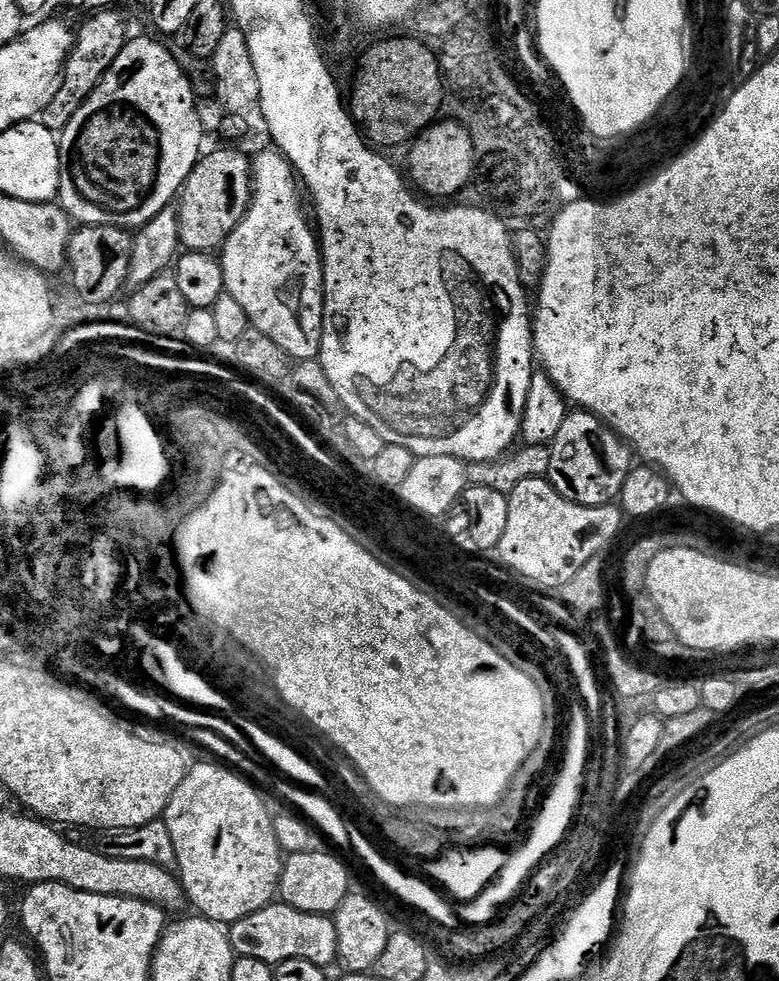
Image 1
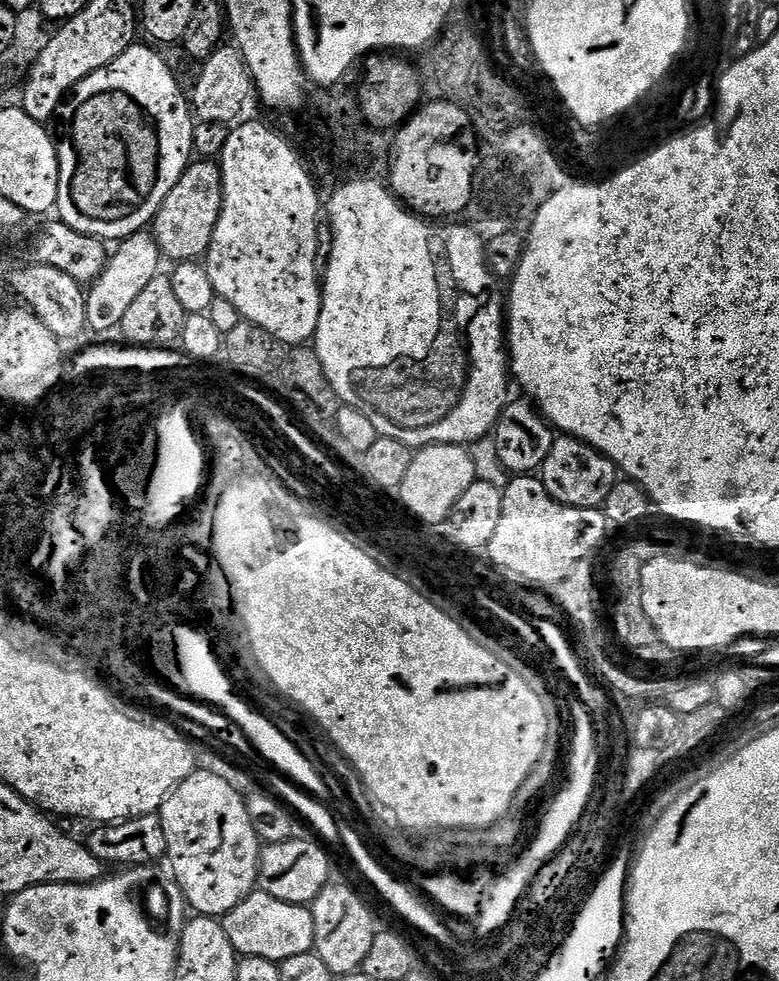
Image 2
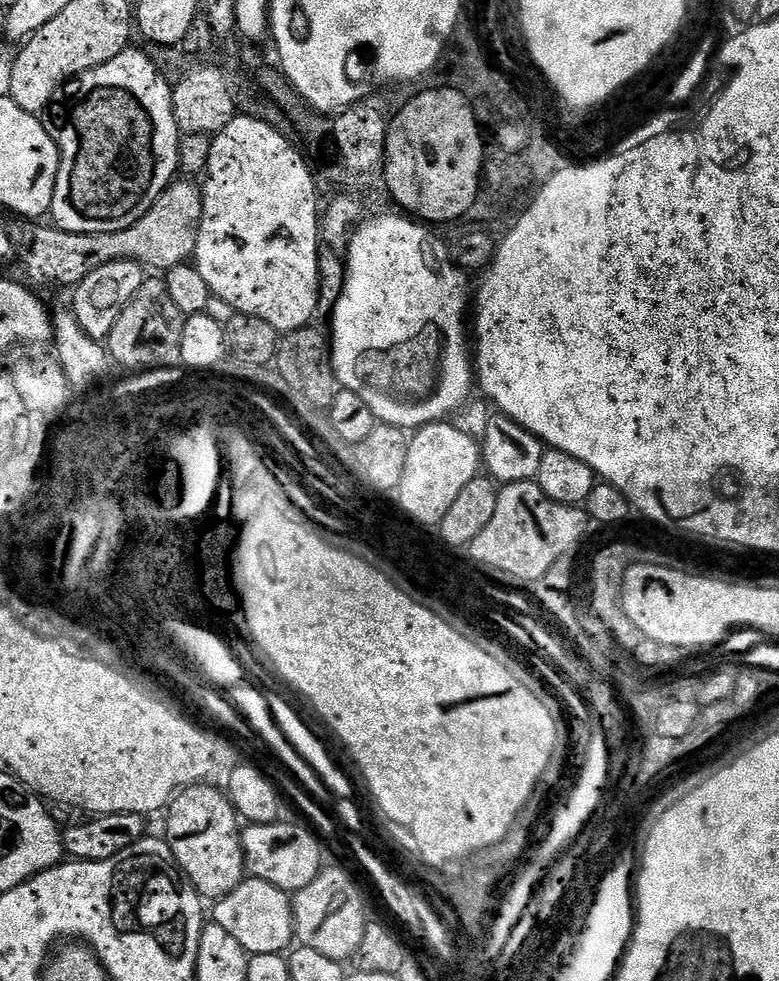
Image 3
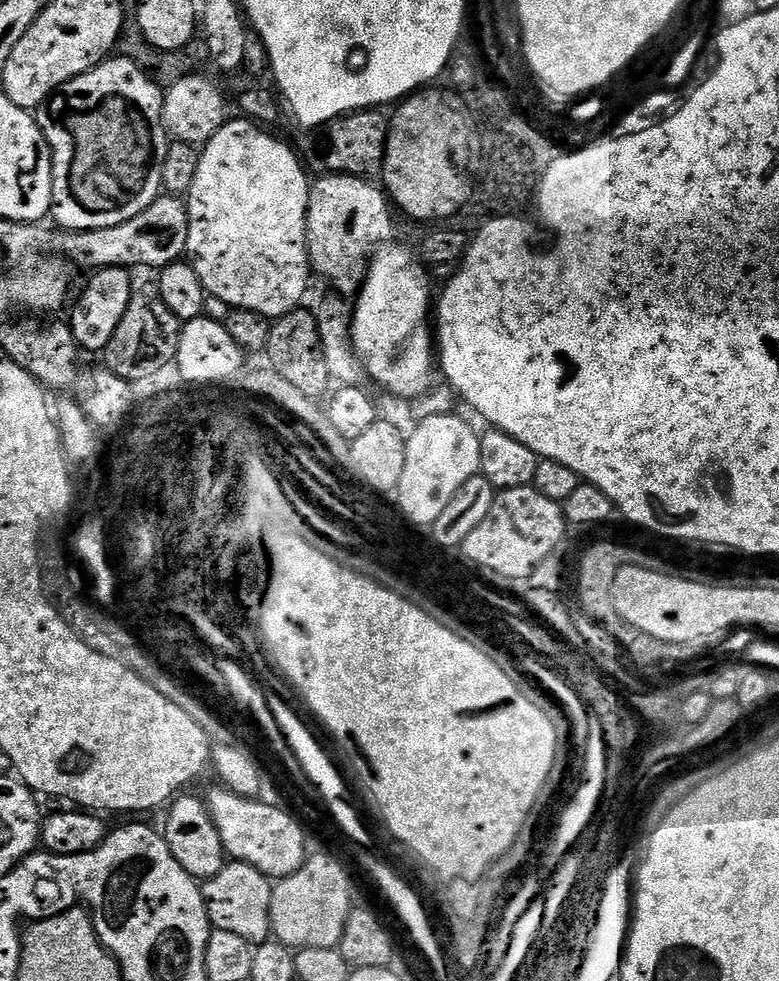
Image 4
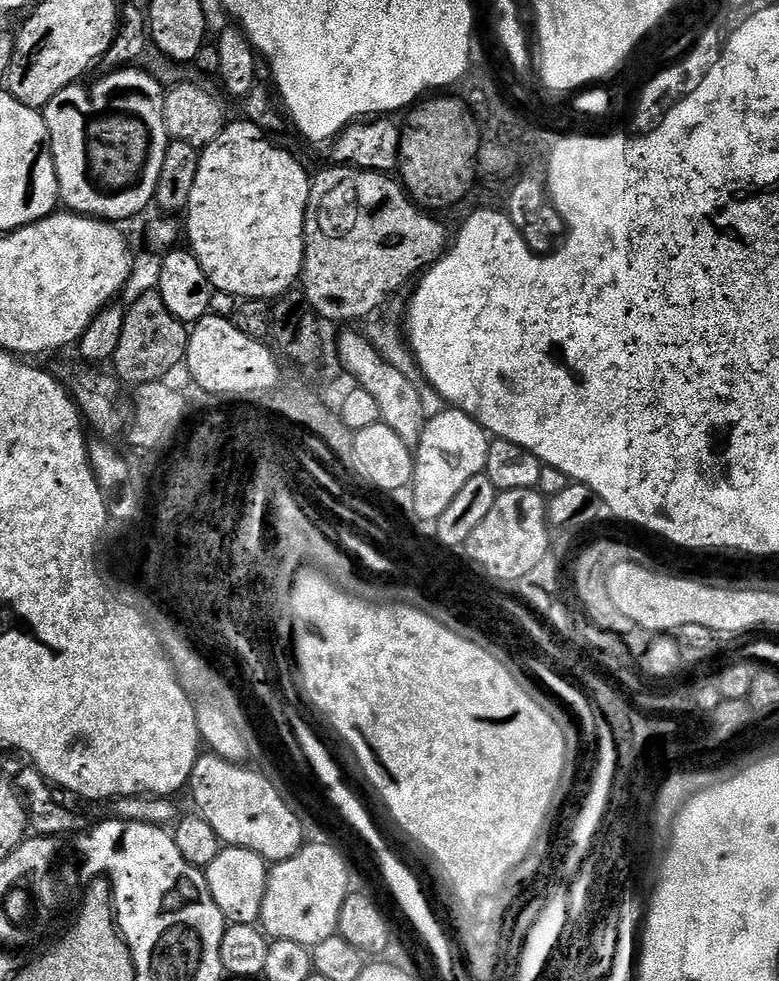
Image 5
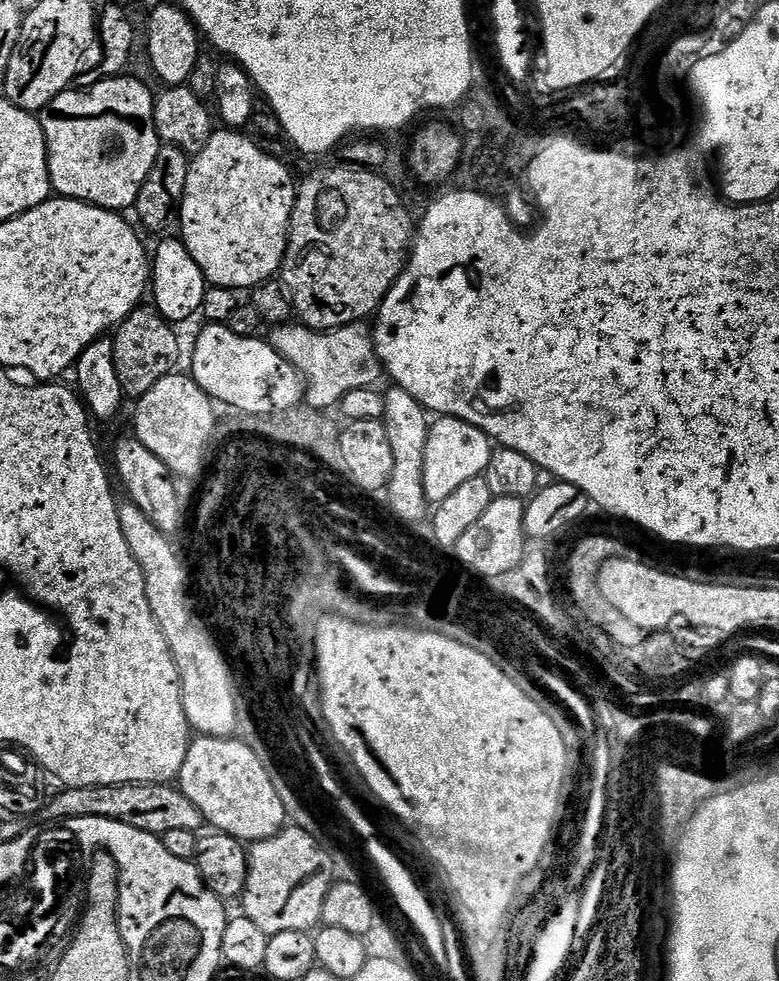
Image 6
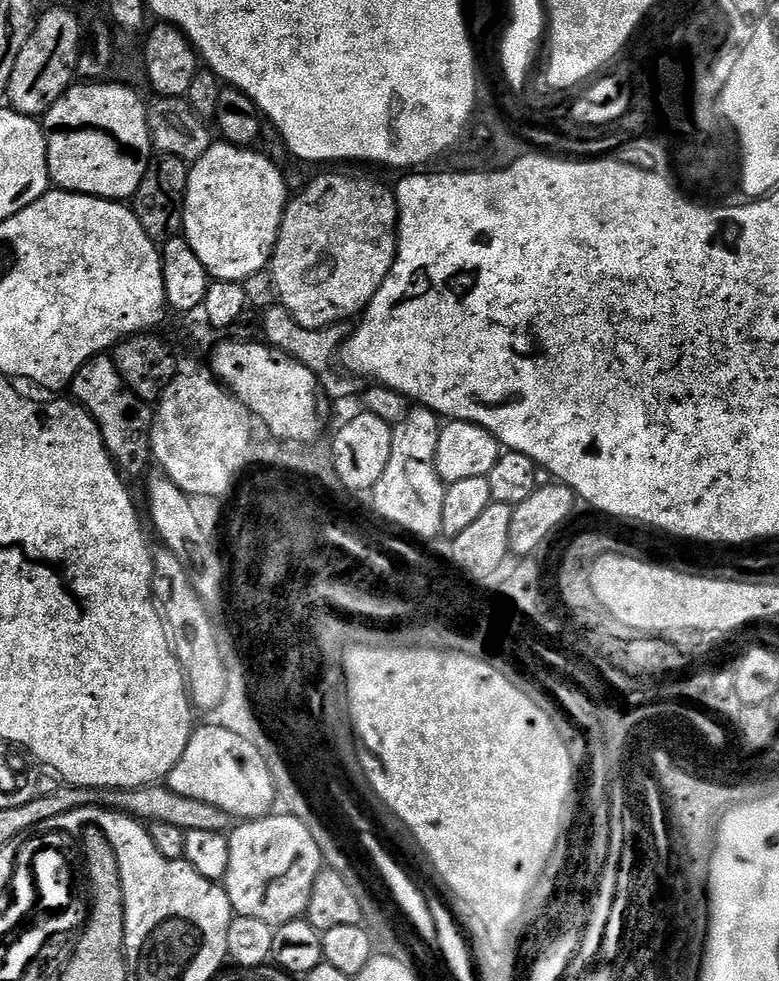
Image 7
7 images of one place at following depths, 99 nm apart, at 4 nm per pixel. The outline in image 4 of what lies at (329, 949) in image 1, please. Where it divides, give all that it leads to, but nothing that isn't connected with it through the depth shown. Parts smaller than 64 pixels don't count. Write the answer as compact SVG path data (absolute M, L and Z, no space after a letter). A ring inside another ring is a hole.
M239 862L225 863L224 869L210 880L203 881L204 905L213 929L226 934L238 934L253 946L269 943L272 931L273 881L254 866Z

